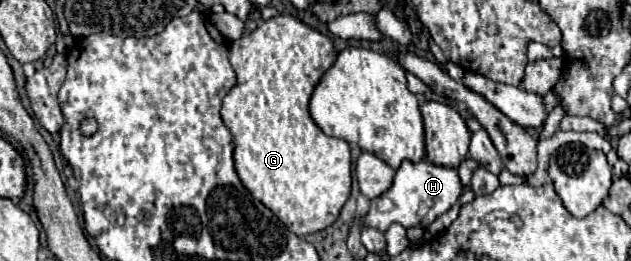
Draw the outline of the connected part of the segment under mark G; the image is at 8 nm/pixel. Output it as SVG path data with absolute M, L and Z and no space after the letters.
M276 16L252 34L244 34L230 44L230 64L238 76L238 84L226 94L222 102L222 120L234 134L234 164L242 184L248 192L270 208L282 224L296 236L320 232L336 222L344 202L350 196L352 158L346 140L326 136L312 120L308 104L312 92L326 70L332 68L336 52L332 40L292 16Z

